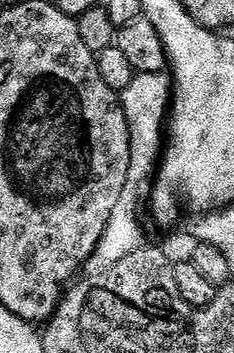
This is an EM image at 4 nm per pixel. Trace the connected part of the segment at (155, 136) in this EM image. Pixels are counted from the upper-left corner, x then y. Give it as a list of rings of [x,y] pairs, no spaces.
[[[169,72],[135,73],[132,83],[121,90],[120,100],[124,107],[124,115],[128,119],[132,159],[128,167],[128,183],[124,183],[124,195],[120,195],[120,203],[112,210],[112,219],[108,219],[108,227],[96,243],[96,251],[86,260],[85,276],[101,275],[104,271],[116,267],[120,259],[132,255],[132,251],[143,248],[142,221],[138,218],[138,208],[142,205],[142,196],[147,196],[152,185],[152,178],[160,165],[164,152],[164,138],[168,133],[168,118],[172,112],[172,94],[174,82]]]

